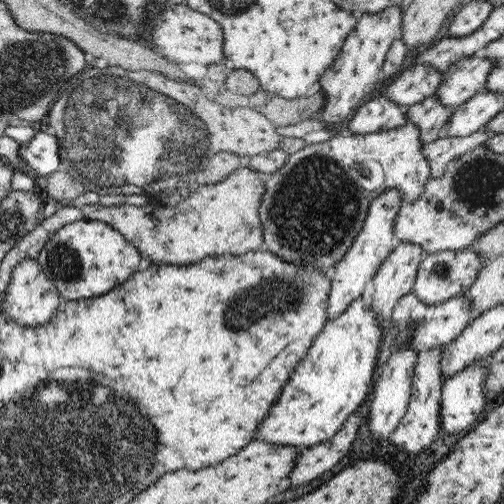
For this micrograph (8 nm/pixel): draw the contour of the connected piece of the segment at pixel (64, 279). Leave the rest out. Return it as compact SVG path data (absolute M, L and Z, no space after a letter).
M82 220L65 224L54 232L37 258L44 274L51 279L61 298L87 299L118 286L142 262L140 252L109 224Z

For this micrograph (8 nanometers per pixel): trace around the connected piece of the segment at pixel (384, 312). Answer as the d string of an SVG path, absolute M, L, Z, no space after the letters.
M400 243L395 245L372 280L374 291L370 309L381 327L390 325L396 303L411 292L418 266L425 257L420 246Z

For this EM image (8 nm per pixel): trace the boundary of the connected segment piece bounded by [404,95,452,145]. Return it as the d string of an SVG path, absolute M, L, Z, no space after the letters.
M438 97L425 98L421 103L404 109L406 122L420 129L420 143L425 145L444 136L452 109L438 103Z

